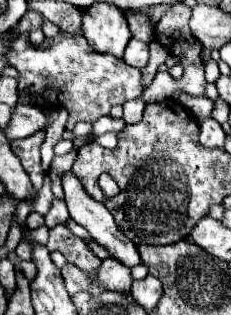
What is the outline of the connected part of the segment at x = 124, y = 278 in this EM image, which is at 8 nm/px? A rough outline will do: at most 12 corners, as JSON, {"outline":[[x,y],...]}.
{"outline":[[107,258],[93,282],[107,292],[129,290],[131,272]]}

